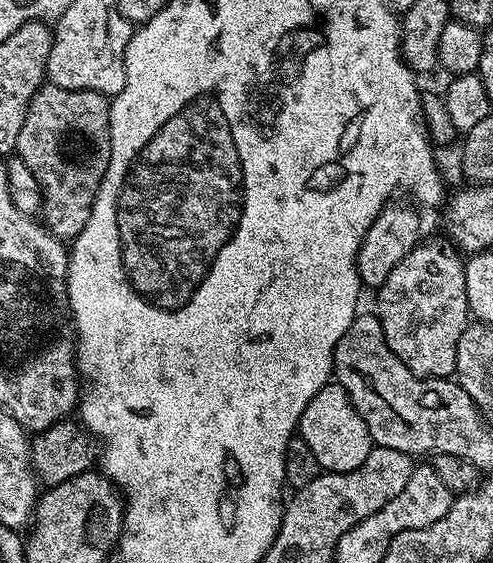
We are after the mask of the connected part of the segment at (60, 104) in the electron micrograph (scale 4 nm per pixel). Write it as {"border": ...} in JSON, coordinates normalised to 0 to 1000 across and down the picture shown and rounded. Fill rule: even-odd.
{"border":[[[101,146],[89,147],[59,181],[59,195],[51,202],[51,224],[43,224],[43,238],[34,245],[34,275],[47,282],[51,295],[59,295],[59,302],[67,302],[75,316],[79,337],[87,346],[85,396],[118,426],[150,428],[152,419],[164,416],[164,409],[172,409],[172,394],[181,394],[181,380],[189,373],[205,316],[213,316],[213,302],[221,295],[223,201],[225,187],[219,172],[207,171],[201,163],[132,160]]]}

